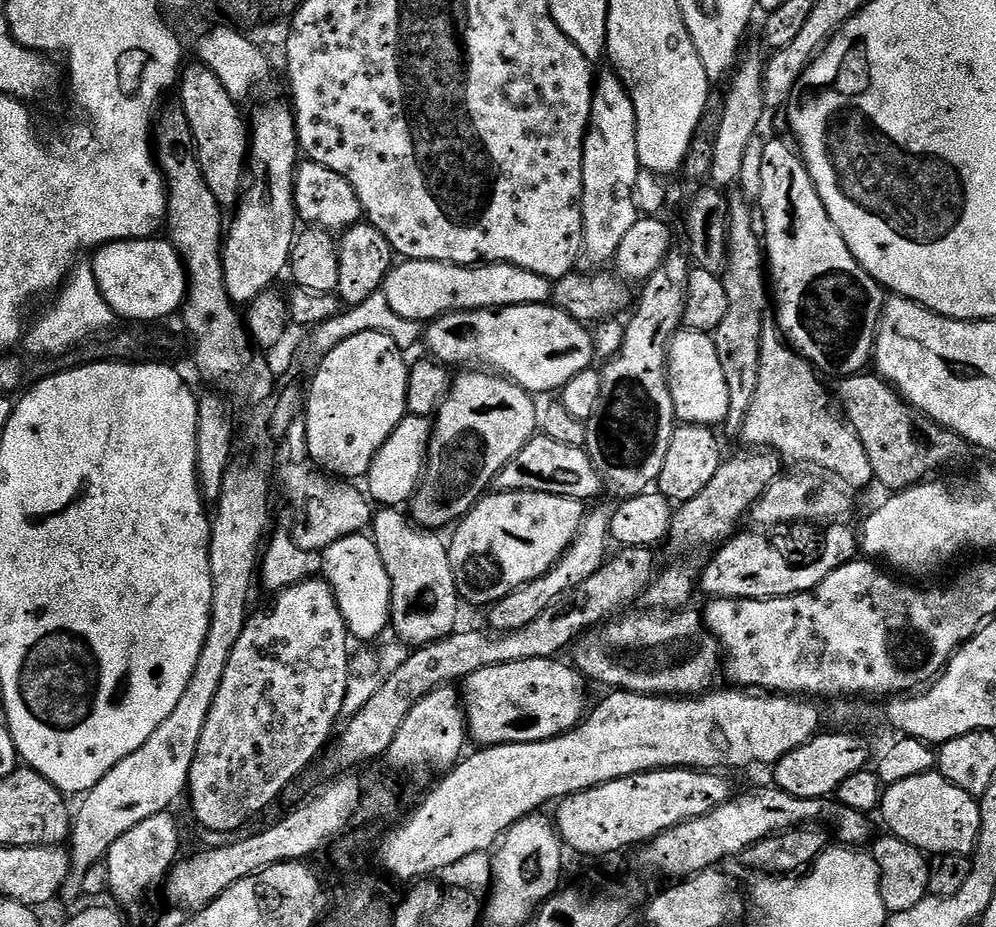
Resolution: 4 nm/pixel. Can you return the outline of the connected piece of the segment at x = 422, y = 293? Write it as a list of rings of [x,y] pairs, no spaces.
[[[401,259],[384,279],[383,294],[394,314],[423,325],[447,312],[483,312],[523,304],[546,304],[553,299],[554,284],[513,264],[447,264],[437,260]]]

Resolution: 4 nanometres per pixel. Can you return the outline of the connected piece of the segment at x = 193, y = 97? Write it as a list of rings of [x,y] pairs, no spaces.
[[[193,63],[183,69],[178,81],[179,107],[192,131],[196,161],[206,178],[206,186],[210,186],[210,194],[214,194],[221,209],[232,210],[239,205],[246,188],[250,128],[246,116],[240,113],[241,105],[226,92],[215,74],[202,63]]]

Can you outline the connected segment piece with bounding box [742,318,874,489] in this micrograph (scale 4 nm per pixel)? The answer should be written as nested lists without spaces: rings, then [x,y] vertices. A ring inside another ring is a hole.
[[[766,319],[761,332],[758,386],[753,401],[750,402],[749,412],[745,416],[742,431],[742,438],[748,443],[745,445],[763,446],[765,449],[777,452],[785,461],[793,460],[796,466],[811,466],[813,469],[823,470],[839,478],[849,489],[864,488],[868,483],[871,485],[874,473],[870,466],[870,458],[866,454],[866,446],[862,446],[858,434],[848,423],[828,409],[828,392],[820,379],[822,379],[821,373],[813,368],[810,361],[804,359],[795,348],[786,343],[775,319]]]

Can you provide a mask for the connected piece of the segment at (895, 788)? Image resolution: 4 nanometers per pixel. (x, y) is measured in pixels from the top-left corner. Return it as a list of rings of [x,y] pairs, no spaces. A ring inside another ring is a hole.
[[[939,771],[914,774],[914,778],[887,785],[878,812],[884,815],[884,824],[888,827],[885,829],[891,835],[922,853],[971,857],[976,850],[980,833],[980,801],[966,794],[966,790],[958,790],[958,786],[951,784]]]

